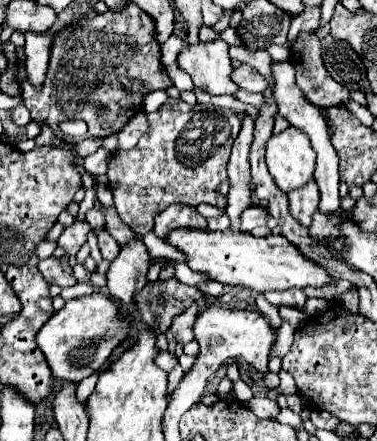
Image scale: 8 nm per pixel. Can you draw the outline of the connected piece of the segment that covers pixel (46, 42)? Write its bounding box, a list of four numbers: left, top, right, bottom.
[26,32,54,86]

